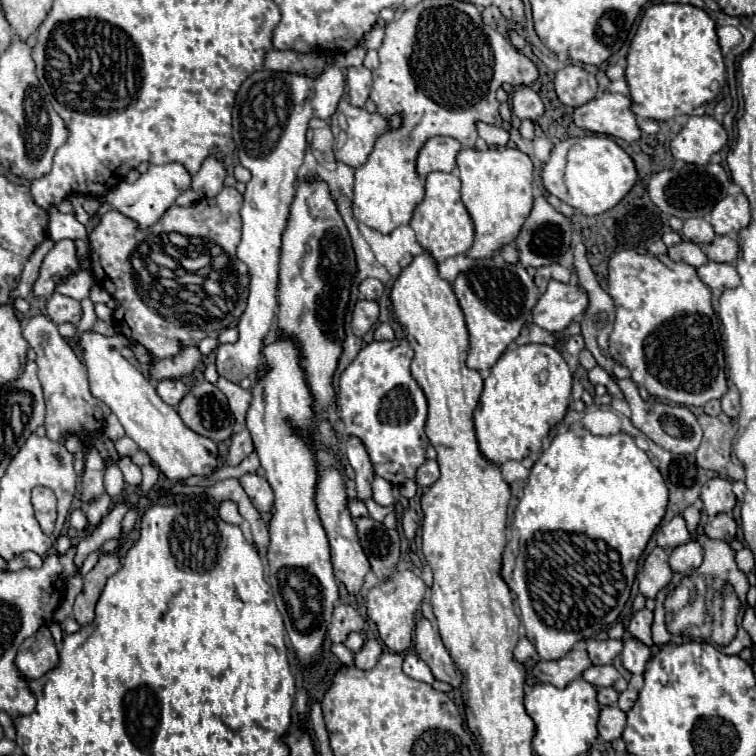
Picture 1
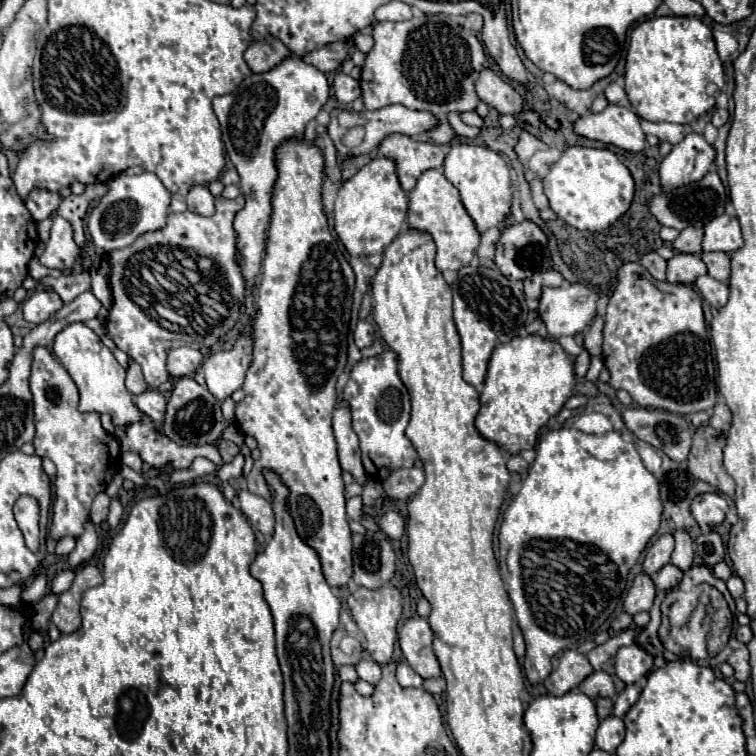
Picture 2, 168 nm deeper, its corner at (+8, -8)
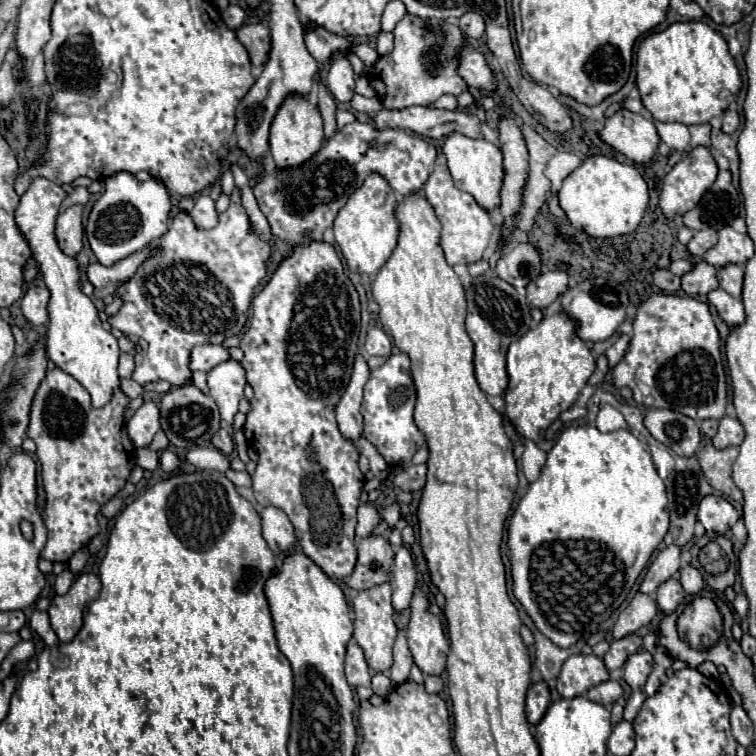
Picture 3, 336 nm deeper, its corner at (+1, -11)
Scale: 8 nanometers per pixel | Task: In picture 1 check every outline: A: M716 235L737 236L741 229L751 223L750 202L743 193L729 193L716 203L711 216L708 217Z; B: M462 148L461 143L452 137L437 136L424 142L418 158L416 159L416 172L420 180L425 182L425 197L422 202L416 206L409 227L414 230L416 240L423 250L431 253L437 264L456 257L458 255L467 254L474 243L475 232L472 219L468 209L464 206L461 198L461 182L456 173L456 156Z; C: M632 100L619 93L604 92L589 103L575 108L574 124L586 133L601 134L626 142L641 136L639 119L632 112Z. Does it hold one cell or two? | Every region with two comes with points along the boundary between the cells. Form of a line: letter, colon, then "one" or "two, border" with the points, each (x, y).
A: one
B: two, border (455, 173), (452, 171), (432, 170), (424, 180)
C: one

